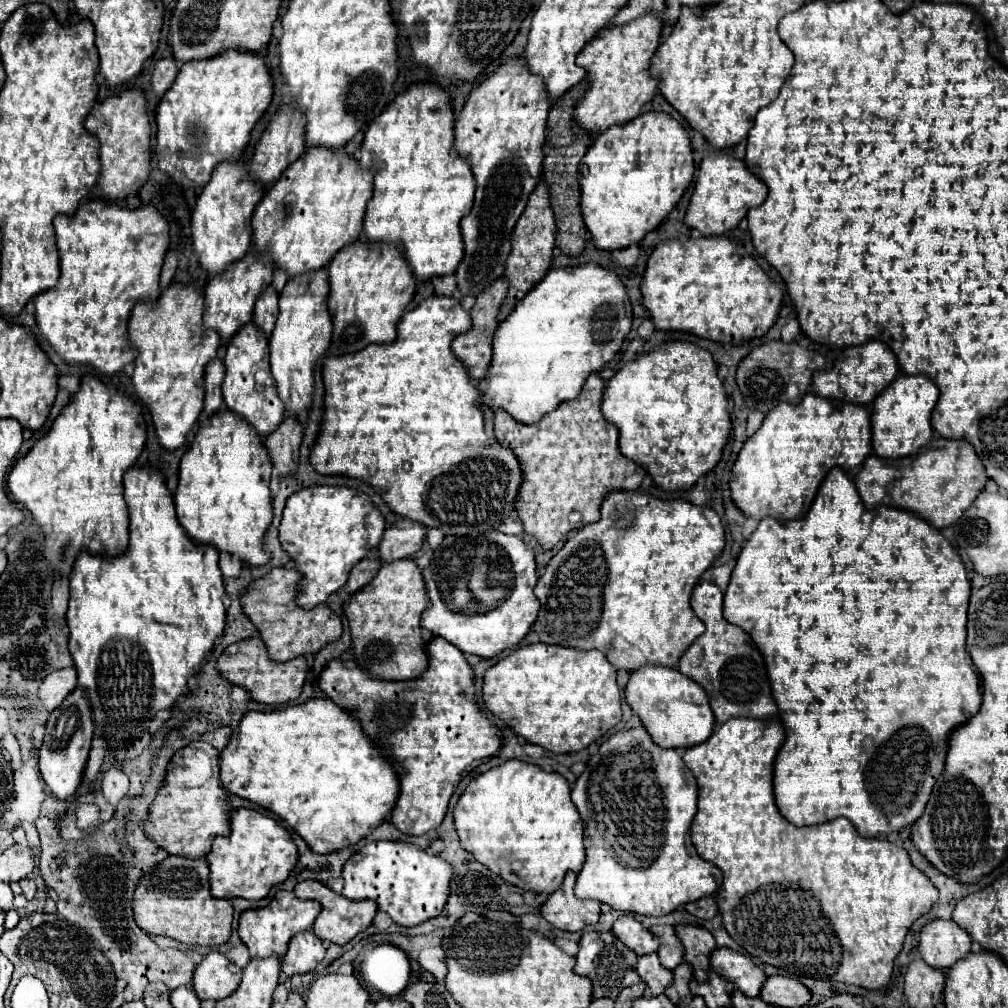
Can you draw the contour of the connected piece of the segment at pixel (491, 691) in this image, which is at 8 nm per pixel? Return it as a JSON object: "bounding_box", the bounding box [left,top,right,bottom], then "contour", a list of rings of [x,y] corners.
{"bounding_box":[482,645,620,753],"contour":[[[524,645],[514,649],[508,657],[490,667],[484,675],[482,699],[486,707],[500,717],[518,737],[540,745],[550,753],[574,753],[588,747],[610,731],[620,719],[620,689],[616,685],[616,669],[600,651],[578,651],[556,645]]]}

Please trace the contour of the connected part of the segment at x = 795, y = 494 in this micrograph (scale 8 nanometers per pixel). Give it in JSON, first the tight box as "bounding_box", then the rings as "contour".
{"bounding_box":[730,393,872,521],"contour":[[[808,393],[798,405],[780,403],[766,415],[762,427],[740,449],[730,473],[730,495],[736,507],[742,509],[746,517],[754,517],[758,521],[762,517],[774,517],[778,521],[802,519],[808,513],[816,491],[828,471],[834,467],[840,467],[844,471],[858,467],[872,451],[870,439],[870,411],[864,405],[830,401],[816,397],[814,393]]]}

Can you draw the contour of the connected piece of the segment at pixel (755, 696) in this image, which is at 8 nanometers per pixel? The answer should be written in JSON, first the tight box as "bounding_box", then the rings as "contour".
{"bounding_box":[678,581,778,725],"contour":[[[702,581],[694,587],[690,605],[696,617],[706,625],[706,631],[686,649],[684,657],[678,663],[678,671],[696,681],[706,691],[718,725],[732,717],[752,717],[762,721],[776,719],[778,707],[772,701],[770,681],[762,655],[758,653],[748,633],[724,619],[722,597],[722,591],[710,581]]]}

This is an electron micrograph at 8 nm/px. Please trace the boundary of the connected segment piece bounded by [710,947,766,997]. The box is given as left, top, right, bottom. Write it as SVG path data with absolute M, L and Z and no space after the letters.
M722 947L712 953L710 961L712 961L712 971L732 981L744 995L748 997L760 995L760 989L766 981L766 973L750 957Z

